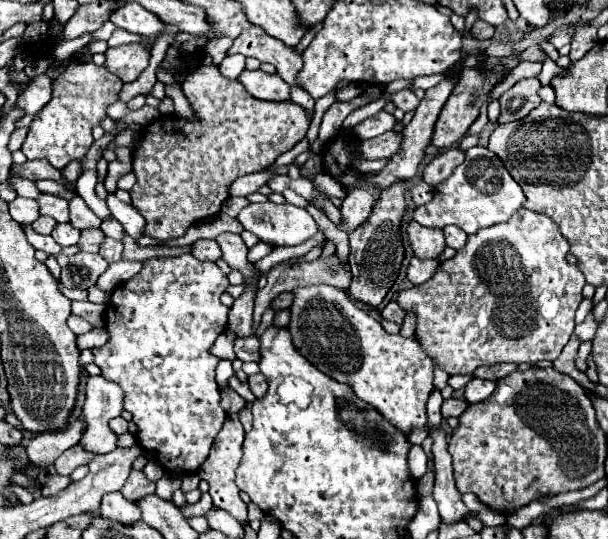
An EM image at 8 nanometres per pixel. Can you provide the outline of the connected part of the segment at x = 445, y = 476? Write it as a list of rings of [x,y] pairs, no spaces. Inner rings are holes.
[[[441,426],[429,428],[429,438],[433,440],[433,456],[435,456],[435,490],[433,498],[439,504],[439,514],[443,522],[457,522],[469,512],[461,502],[461,494],[453,482],[451,454],[447,452],[447,436]]]

